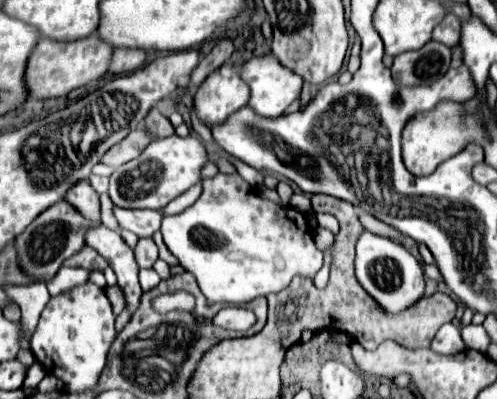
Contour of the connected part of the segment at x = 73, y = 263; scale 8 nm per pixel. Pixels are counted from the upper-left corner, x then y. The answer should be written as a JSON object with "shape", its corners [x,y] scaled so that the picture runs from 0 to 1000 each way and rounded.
{"shape":[[[165,619],[153,639],[145,639],[141,649],[129,654],[133,669],[169,669],[169,674],[209,674],[213,654],[205,639],[197,639],[189,624],[181,619]]]}

